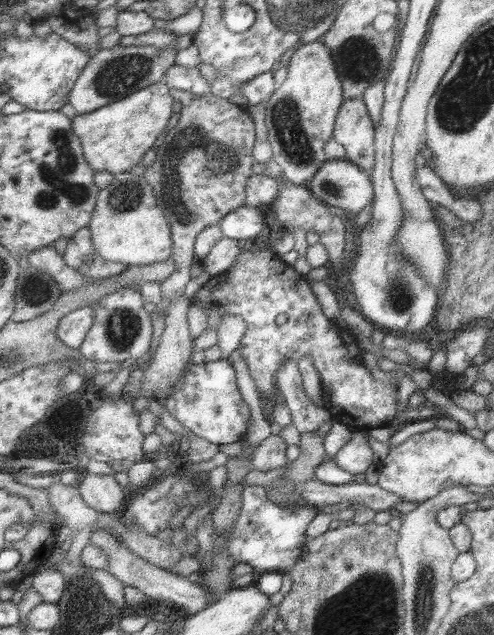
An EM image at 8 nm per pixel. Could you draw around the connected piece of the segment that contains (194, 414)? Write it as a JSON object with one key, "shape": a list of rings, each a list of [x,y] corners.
{"shape":[[[205,360],[199,365],[192,365],[182,381],[182,388],[176,394],[167,396],[164,405],[187,429],[215,444],[231,444],[244,440],[251,428],[253,412],[243,397],[237,368],[231,360]]]}

